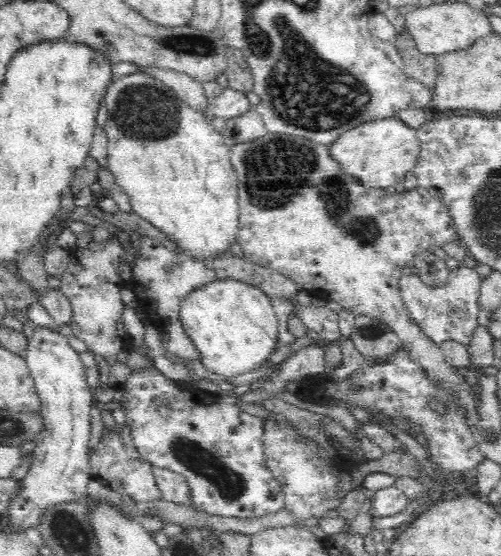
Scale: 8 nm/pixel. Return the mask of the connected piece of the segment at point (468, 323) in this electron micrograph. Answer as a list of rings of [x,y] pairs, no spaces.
[[[453,263],[444,284],[434,286],[426,284],[419,276],[403,276],[401,289],[403,301],[407,304],[413,319],[421,325],[422,330],[438,344],[444,341],[460,343],[469,350],[478,328],[478,314],[481,310],[481,284],[483,280],[475,269]]]

